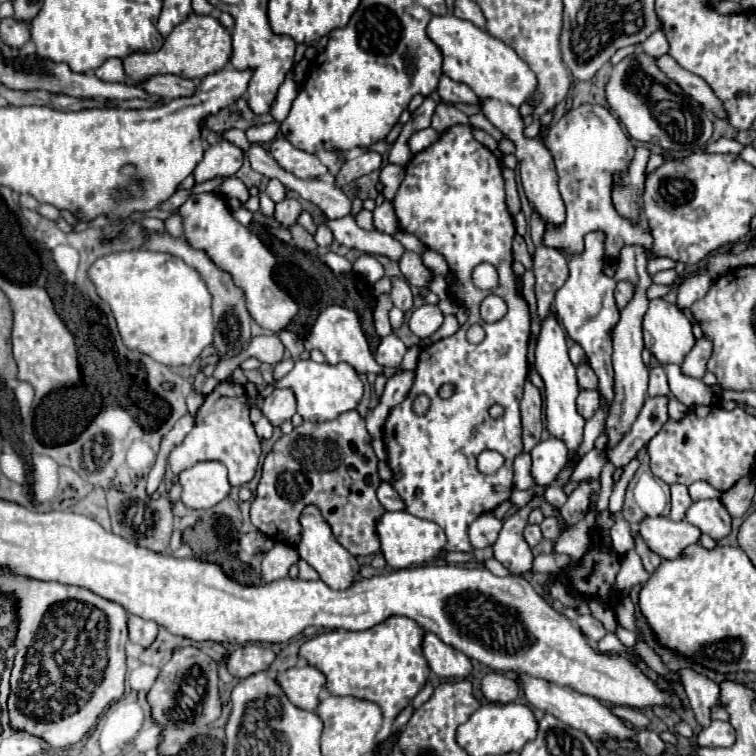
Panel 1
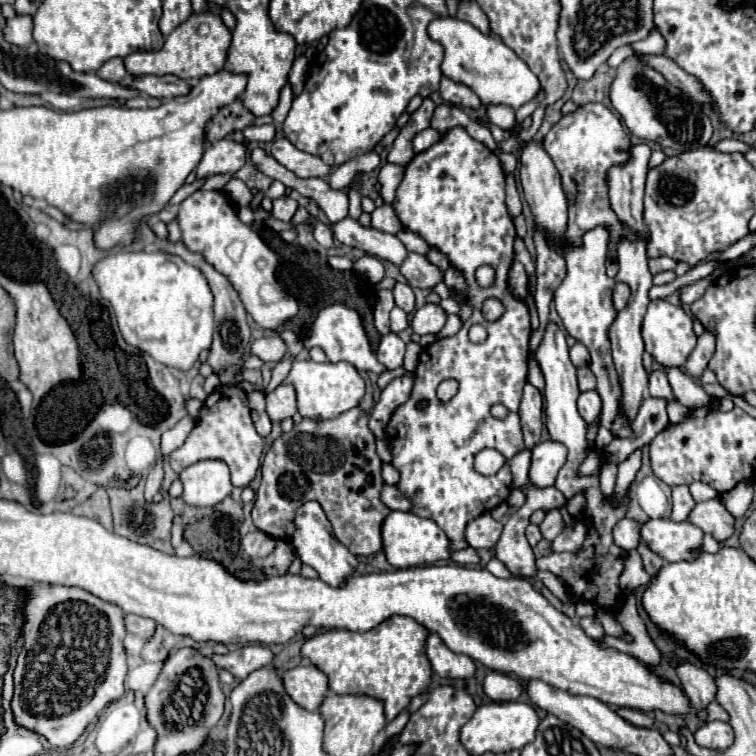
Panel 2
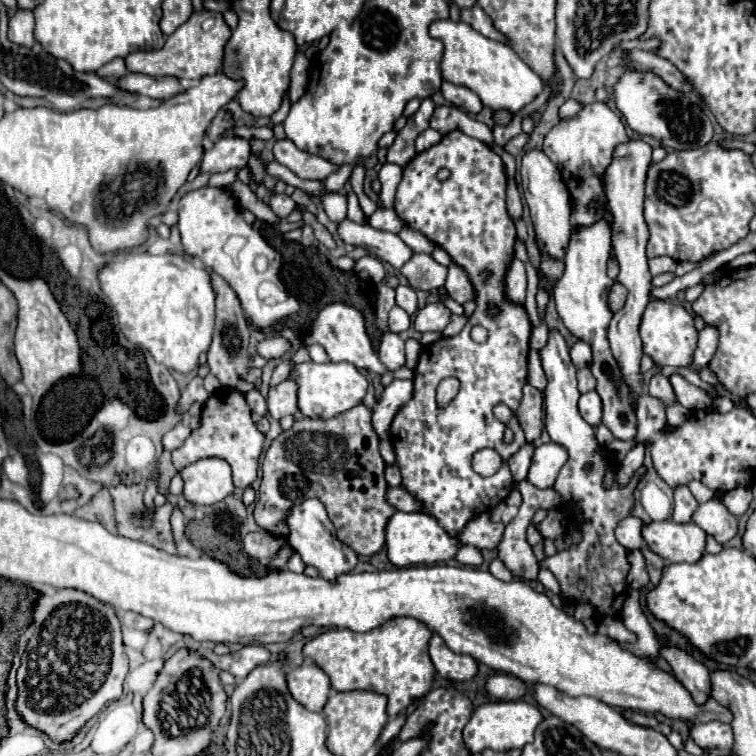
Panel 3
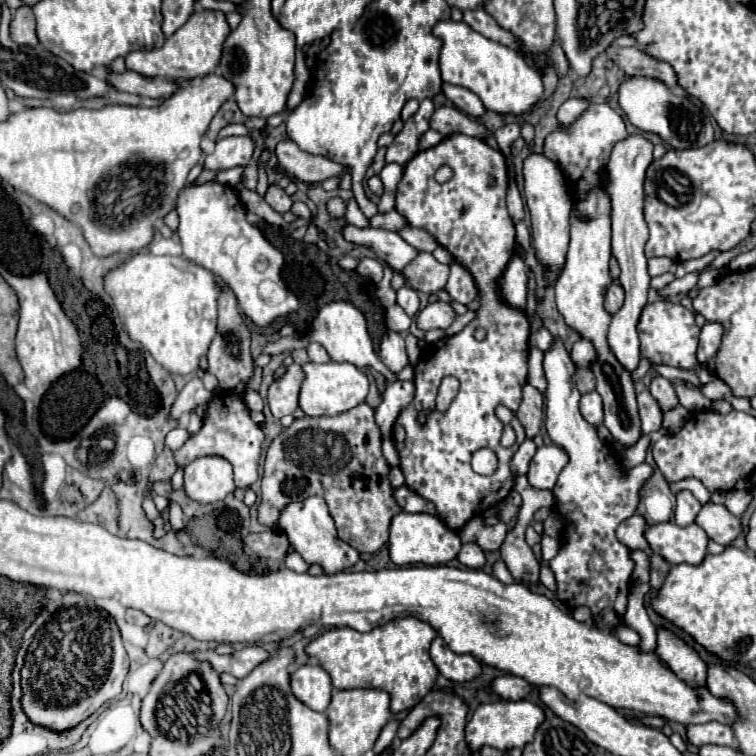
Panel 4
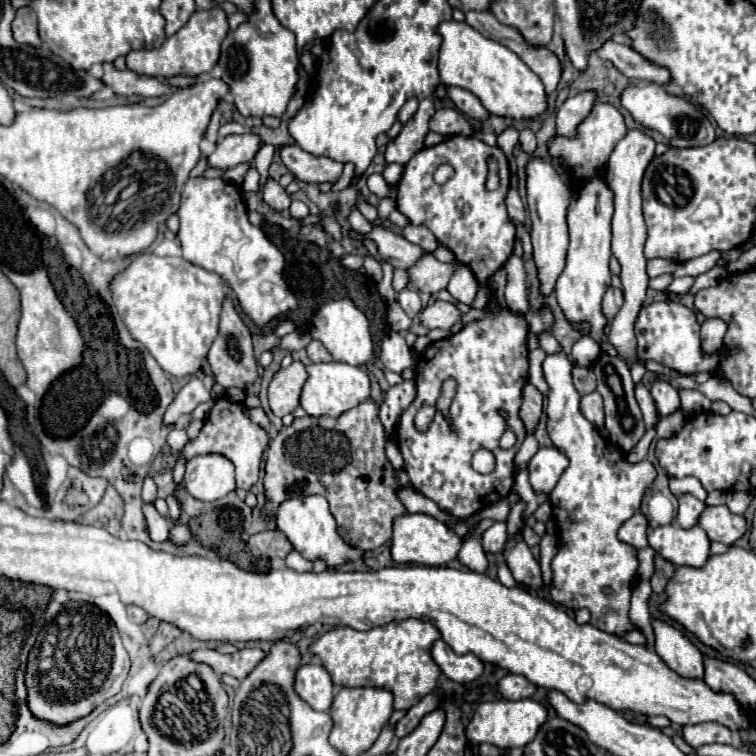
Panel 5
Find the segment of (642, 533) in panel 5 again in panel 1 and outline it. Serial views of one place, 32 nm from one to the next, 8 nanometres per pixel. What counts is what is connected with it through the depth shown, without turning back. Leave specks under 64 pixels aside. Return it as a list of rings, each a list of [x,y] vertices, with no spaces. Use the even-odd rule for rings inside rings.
[[[624,518],[616,520],[616,524],[610,530],[610,536],[612,536],[612,546],[616,548],[618,554],[626,554],[628,550],[632,550],[636,546],[630,522],[624,520]]]

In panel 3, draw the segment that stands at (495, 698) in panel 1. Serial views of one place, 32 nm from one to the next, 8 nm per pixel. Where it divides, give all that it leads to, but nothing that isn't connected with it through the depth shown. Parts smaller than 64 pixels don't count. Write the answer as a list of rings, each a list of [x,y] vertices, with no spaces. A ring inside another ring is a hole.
[[[494,674],[488,680],[486,688],[488,688],[488,694],[498,700],[520,700],[528,692],[526,682],[510,674]]]

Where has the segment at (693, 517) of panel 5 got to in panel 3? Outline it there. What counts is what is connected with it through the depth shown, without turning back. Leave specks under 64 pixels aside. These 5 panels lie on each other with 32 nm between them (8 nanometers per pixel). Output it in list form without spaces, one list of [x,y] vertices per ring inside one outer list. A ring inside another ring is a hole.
[[[686,486],[674,488],[674,514],[672,514],[674,522],[678,524],[692,522],[692,512],[696,512],[696,508],[698,508],[698,502]]]

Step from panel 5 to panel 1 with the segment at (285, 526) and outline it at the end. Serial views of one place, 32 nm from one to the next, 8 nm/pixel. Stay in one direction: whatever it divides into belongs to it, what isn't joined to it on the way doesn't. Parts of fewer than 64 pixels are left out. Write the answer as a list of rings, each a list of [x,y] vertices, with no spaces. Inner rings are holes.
[[[308,504],[302,514],[300,514],[300,540],[294,544],[300,558],[306,560],[318,574],[320,580],[324,580],[330,588],[334,590],[344,590],[352,584],[352,580],[358,576],[358,560],[342,546],[334,540],[332,536],[332,528],[328,528],[328,522],[324,520],[324,516],[320,516],[320,510],[314,504]]]

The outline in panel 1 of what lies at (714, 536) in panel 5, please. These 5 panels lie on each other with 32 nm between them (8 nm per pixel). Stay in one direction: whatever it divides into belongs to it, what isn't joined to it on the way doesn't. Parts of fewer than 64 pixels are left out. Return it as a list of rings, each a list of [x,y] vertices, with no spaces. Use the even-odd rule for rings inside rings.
[[[720,500],[694,502],[686,512],[686,520],[714,540],[726,538],[732,530],[732,518]]]

